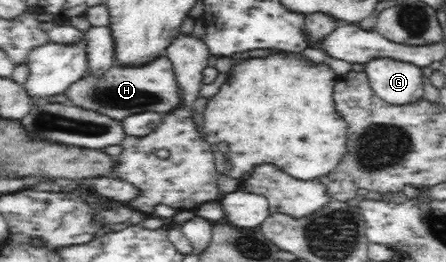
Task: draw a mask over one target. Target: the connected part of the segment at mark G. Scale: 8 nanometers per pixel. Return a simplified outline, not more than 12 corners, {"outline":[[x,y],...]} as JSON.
{"outline":[[391,57],[361,64],[391,105],[421,100],[420,66]]}

